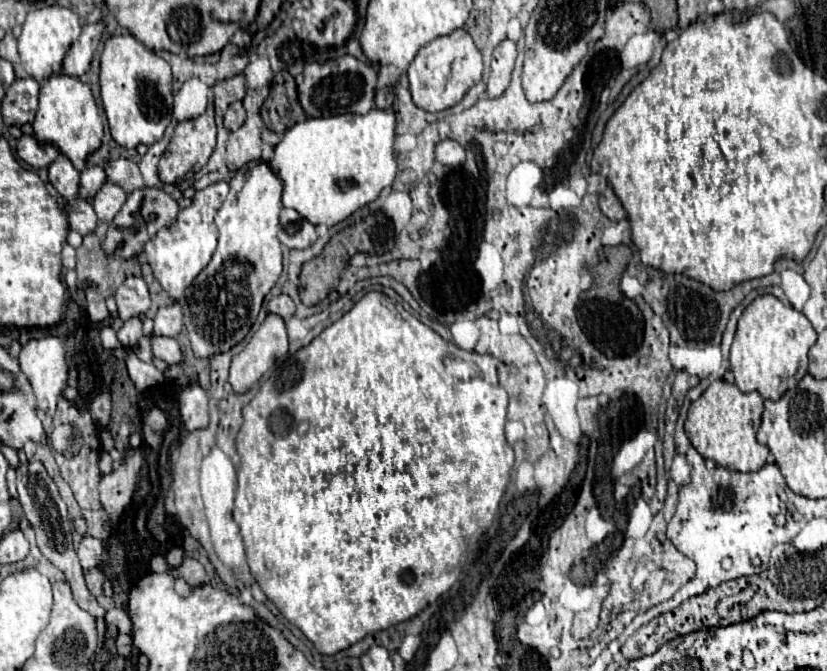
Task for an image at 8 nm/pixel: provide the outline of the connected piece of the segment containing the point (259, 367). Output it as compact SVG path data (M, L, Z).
M267 314L245 350L241 350L231 362L229 382L233 390L239 394L247 392L283 354L287 354L285 322L277 314Z

